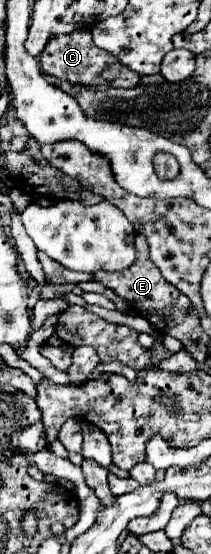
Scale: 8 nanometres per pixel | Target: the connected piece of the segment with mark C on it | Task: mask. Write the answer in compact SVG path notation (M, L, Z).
M83 28L67 33L67 35L55 35L47 43L47 47L39 55L41 71L51 77L65 79L69 83L79 85L111 85L111 87L135 87L139 83L139 75L131 69L127 69L115 55L107 53L105 49L99 49L93 45L93 39L89 29Z

